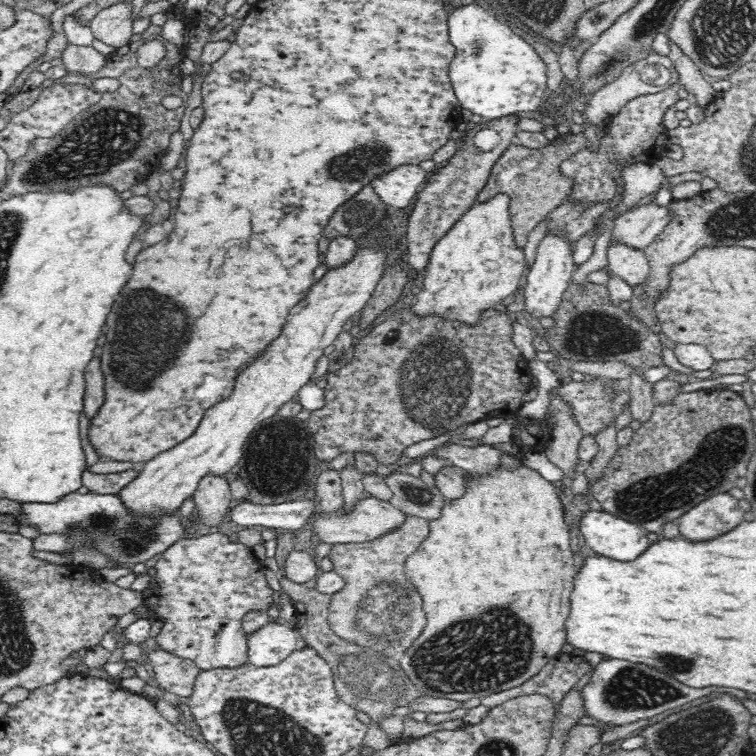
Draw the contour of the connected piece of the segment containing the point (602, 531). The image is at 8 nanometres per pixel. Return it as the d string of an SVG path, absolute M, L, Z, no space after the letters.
M604 510L586 512L578 523L586 545L596 555L614 561L630 562L641 556L651 544L649 531Z

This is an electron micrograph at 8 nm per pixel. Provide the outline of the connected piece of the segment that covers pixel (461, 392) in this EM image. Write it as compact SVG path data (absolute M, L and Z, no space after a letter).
M497 307L490 310L484 310L480 322L476 326L466 326L455 320L446 320L439 316L426 316L420 318L416 316L411 309L402 309L391 311L391 315L386 317L382 323L371 328L369 333L362 338L354 350L353 358L346 366L326 374L327 385L323 388L326 404L318 410L312 410L308 419L307 428L311 431L315 442L315 455L320 461L334 460L344 452L369 452L374 456L377 463L388 466L394 464L404 454L404 450L412 444L418 444L422 440L441 437L450 433L460 433L460 431L469 423L477 421L486 421L488 417L506 418L516 414L522 406L522 395L526 394L532 388L532 376L529 372L528 361L518 350L513 342L512 320L513 316L503 308Z

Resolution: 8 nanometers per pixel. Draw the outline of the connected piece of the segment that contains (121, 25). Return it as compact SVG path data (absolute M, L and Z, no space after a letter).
M124 1L103 8L90 22L89 27L94 35L114 48L130 43L133 34L132 1Z

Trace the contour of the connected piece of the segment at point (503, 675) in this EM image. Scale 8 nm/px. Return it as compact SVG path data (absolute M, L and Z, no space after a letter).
M526 464L517 469L498 466L498 470L492 474L472 473L466 480L466 494L456 500L446 499L442 516L436 520L428 520L430 532L426 540L418 546L405 565L405 576L410 580L411 588L417 589L419 596L422 596L422 609L426 612L428 622L424 632L418 636L418 640L399 658L404 674L422 694L463 702L470 698L481 699L490 694L510 690L536 676L540 669L562 650L562 646L566 643L565 624L571 610L570 592L573 591L580 569L574 566L574 553L570 548L570 529L565 521L564 504L554 488L552 482L547 481L537 470L528 468Z

